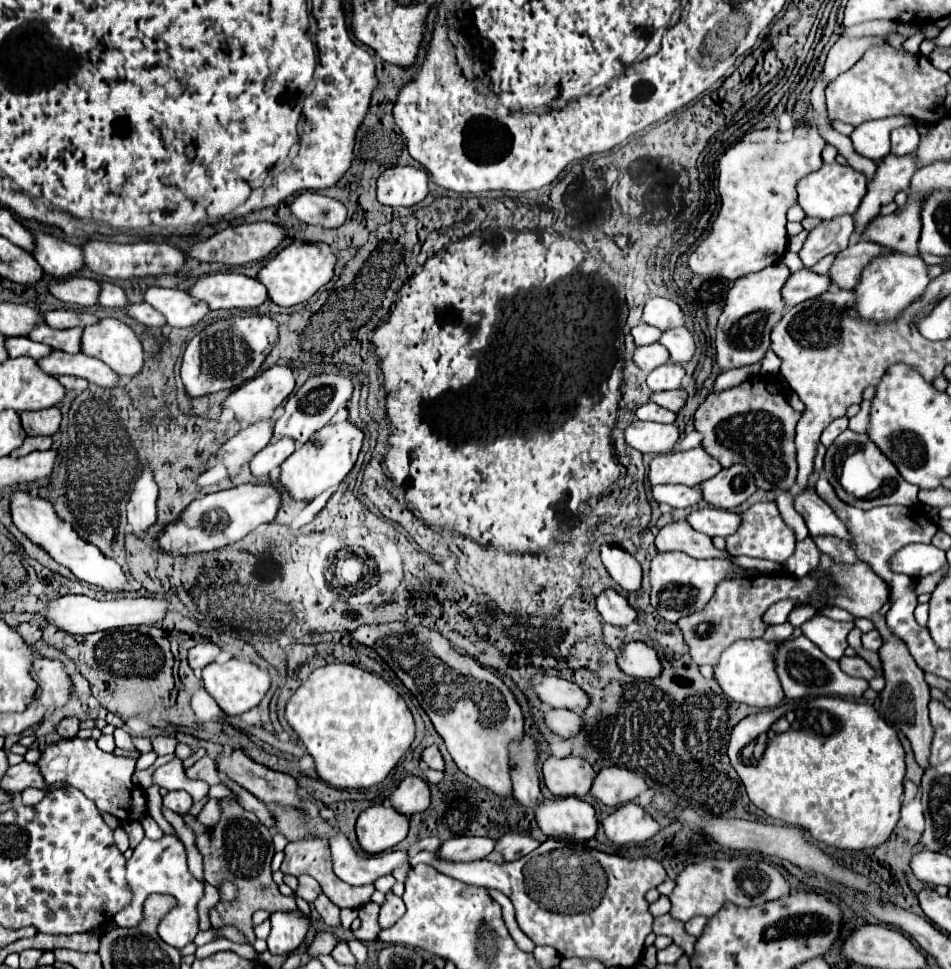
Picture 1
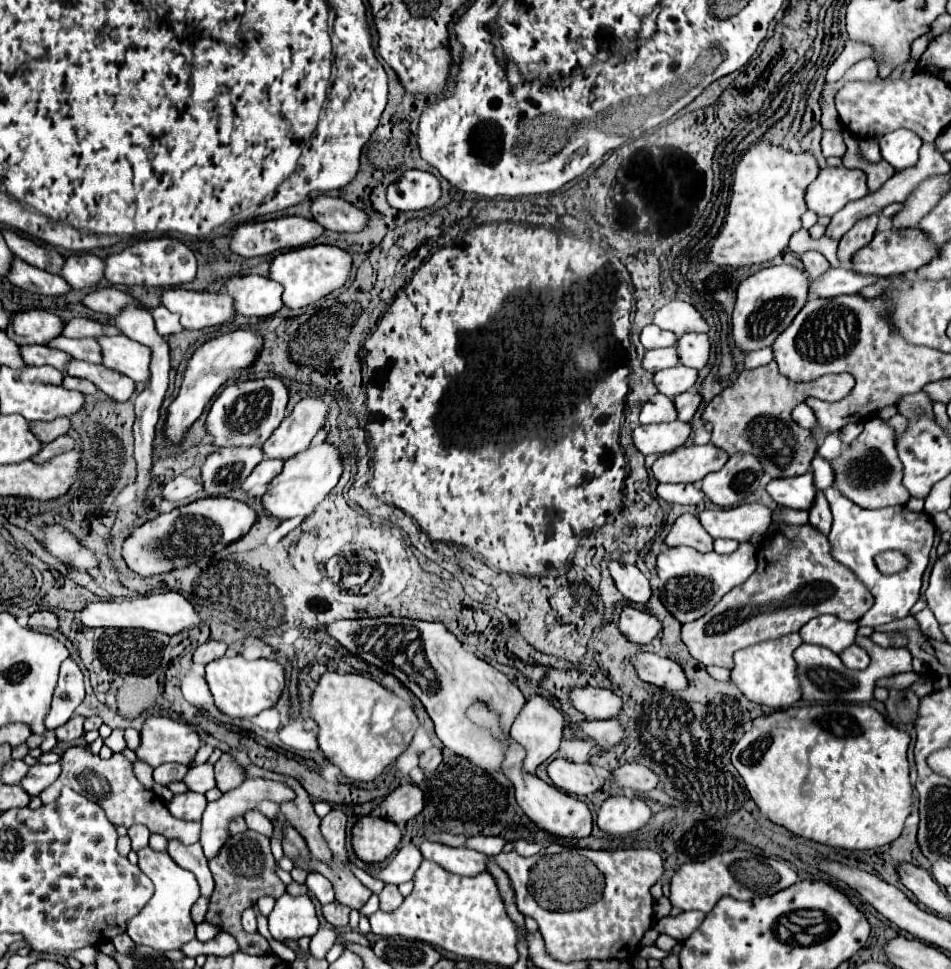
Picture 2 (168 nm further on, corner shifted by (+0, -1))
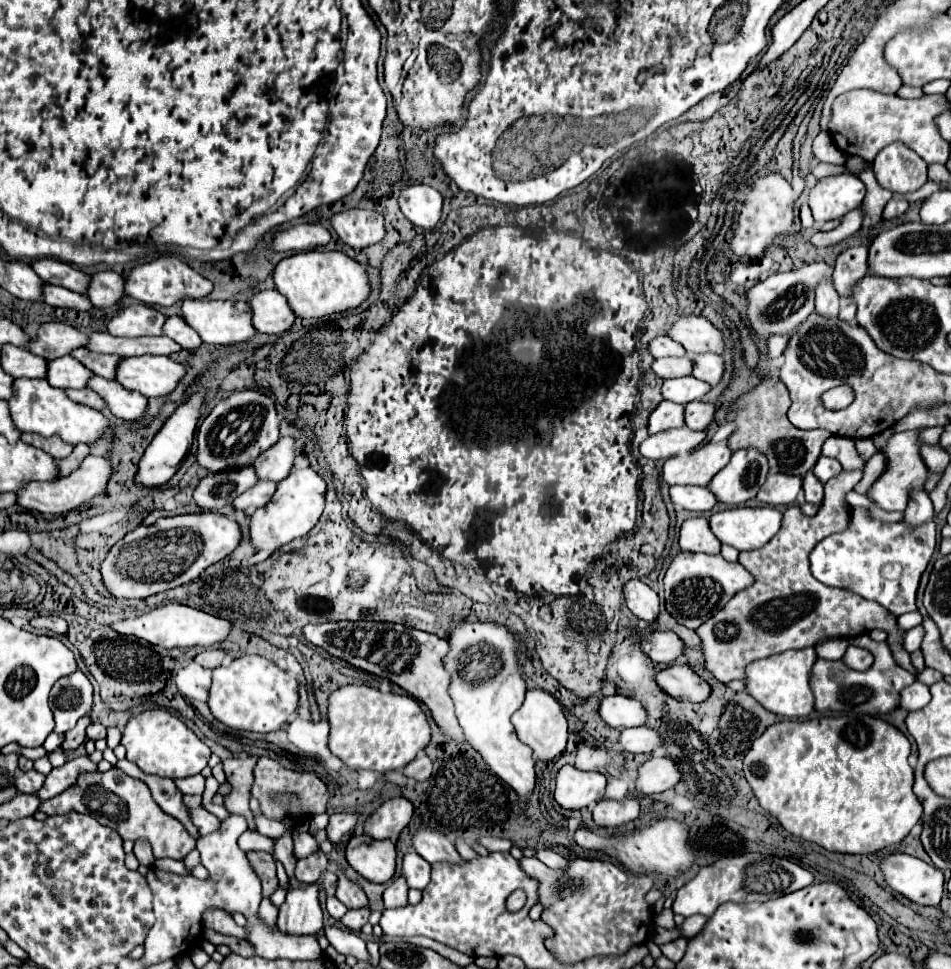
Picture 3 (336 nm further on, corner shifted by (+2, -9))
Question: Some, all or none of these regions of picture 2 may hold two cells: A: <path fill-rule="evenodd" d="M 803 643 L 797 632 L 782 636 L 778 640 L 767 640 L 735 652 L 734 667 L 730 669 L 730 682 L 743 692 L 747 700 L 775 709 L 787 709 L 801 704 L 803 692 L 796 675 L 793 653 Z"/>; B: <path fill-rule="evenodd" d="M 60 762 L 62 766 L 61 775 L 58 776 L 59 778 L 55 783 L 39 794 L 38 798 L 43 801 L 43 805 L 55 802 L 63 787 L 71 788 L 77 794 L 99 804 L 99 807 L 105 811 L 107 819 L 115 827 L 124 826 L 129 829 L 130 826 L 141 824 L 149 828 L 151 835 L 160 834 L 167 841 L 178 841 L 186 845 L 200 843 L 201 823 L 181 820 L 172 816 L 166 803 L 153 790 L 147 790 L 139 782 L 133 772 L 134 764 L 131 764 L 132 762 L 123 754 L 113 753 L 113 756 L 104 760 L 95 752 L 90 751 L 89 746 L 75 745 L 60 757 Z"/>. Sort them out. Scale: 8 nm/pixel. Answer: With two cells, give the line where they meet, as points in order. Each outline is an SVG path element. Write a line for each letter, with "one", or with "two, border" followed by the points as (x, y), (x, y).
A: one
B: one

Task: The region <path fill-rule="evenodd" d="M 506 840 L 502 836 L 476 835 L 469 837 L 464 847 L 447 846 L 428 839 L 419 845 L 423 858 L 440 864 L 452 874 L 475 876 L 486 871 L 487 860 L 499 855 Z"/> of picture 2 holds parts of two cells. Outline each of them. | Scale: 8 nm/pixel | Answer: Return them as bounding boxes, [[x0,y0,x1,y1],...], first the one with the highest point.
[[464,835,506,859],[419,839,486,876]]

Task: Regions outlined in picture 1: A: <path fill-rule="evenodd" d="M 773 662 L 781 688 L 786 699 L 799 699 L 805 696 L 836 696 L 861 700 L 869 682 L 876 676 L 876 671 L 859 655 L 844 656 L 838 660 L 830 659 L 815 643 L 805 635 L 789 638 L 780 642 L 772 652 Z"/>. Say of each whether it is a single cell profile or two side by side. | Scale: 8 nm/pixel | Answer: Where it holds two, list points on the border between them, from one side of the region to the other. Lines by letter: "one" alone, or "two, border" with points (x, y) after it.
A: two, border (838, 660), (839, 666), (850, 676), (862, 677), (867, 681)

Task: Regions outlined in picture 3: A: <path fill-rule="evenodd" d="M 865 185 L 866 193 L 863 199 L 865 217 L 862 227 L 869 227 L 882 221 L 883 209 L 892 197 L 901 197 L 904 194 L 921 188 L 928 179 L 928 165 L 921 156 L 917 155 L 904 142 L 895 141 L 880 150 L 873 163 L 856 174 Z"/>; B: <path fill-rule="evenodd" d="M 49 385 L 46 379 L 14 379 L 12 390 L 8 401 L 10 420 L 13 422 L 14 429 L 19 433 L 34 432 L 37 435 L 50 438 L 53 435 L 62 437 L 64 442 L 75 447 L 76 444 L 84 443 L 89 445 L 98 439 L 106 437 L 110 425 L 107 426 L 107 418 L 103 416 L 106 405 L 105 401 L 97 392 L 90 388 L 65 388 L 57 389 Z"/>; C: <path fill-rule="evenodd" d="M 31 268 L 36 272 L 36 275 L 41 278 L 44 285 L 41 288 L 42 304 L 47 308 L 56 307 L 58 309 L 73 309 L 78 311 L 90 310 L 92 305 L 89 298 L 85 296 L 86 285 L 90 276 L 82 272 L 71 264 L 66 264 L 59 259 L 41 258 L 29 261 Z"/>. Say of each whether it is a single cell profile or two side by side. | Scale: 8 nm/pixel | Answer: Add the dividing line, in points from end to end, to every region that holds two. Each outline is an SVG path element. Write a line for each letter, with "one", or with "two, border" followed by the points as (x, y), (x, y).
A: two, border (871, 164), (876, 179), (894, 196)
B: two, border (64, 389), (64, 393), (74, 401), (102, 411)
C: two, border (44, 283), (60, 285), (83, 294)

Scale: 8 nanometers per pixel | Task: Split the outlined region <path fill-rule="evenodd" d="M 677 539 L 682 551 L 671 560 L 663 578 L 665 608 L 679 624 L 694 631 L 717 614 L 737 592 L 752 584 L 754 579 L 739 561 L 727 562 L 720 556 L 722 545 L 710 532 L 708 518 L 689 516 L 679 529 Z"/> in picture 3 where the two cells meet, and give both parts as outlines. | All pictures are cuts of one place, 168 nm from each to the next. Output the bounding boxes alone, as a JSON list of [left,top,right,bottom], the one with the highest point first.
[[677,515,722,555],[663,551,754,631]]

